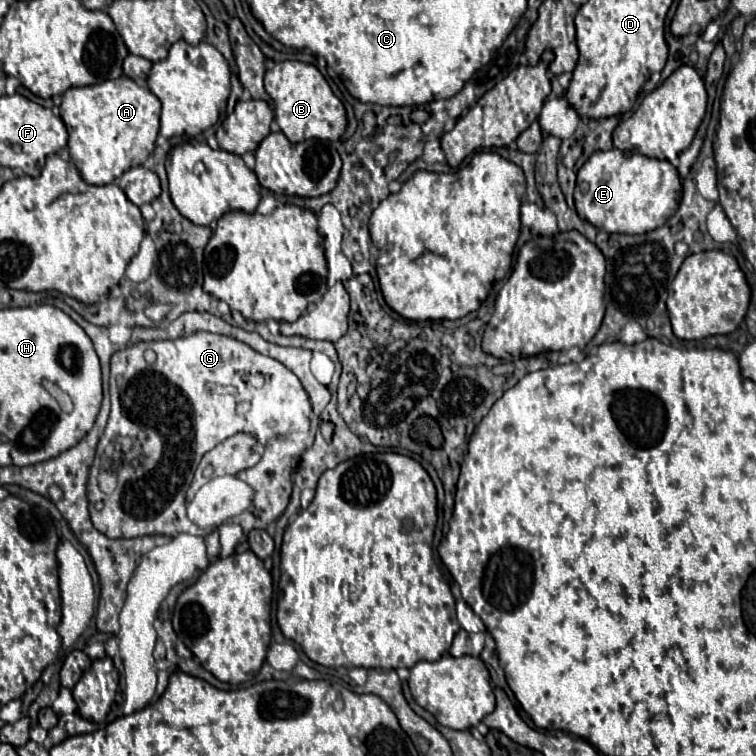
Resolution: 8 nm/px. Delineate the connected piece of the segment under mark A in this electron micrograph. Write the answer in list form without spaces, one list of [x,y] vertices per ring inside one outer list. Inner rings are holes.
[[[121,76],[101,84],[69,88],[61,102],[61,120],[69,132],[69,154],[87,184],[103,186],[117,180],[123,172],[139,166],[155,150],[159,134],[161,102],[149,88]]]

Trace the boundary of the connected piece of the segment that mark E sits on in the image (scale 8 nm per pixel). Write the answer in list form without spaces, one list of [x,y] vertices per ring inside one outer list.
[[[617,148],[607,152],[599,150],[583,164],[583,168],[577,174],[577,188],[575,188],[577,214],[605,232],[643,234],[653,228],[659,228],[675,214],[679,200],[681,200],[681,180],[679,180],[679,172],[671,166],[671,162],[653,160],[637,152],[621,152]]]

